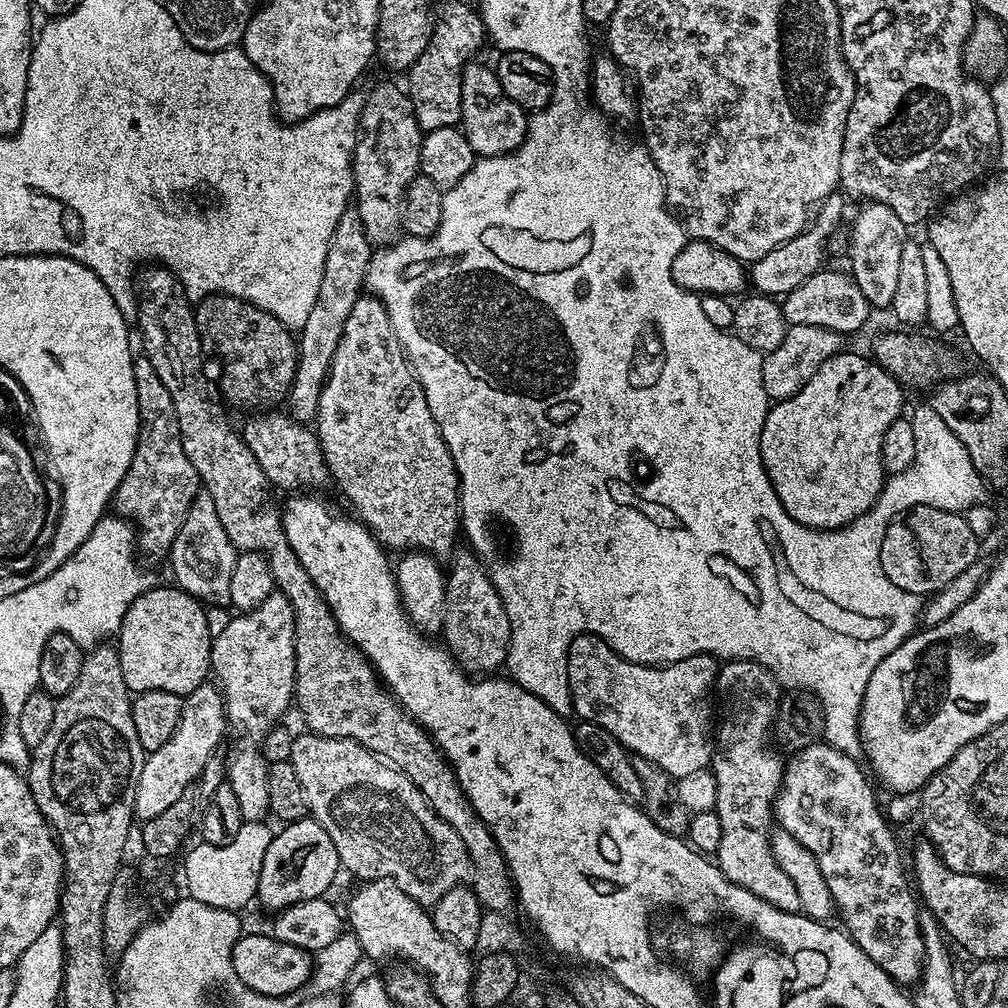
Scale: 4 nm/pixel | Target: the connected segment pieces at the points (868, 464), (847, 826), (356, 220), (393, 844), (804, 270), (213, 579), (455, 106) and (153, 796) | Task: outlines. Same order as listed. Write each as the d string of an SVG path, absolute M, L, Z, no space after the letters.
M845 350L832 356L790 398L773 403L760 435L760 457L766 474L790 518L811 528L844 528L874 505L884 488L882 440L886 430L901 419L905 389L875 359Z
M808 742L801 748L804 749L784 765L784 780L774 801L775 823L790 830L790 834L816 856L818 870L822 870L822 878L826 878L826 886L830 886L839 919L844 919L843 927L854 943L897 984L915 985L924 973L924 935L920 933L922 908L909 877L908 880L904 877L906 860L900 857L900 848L892 833L894 828L885 809L876 801L873 781L864 777L865 769L860 769L853 757L834 750L834 746Z
M349 208L340 216L338 226L332 231L331 244L327 248L326 262L323 263L322 283L314 302L314 309L306 318L306 326L298 334L295 381L287 401L287 404L289 403L287 411L297 422L312 422L316 419L321 390L328 378L334 354L337 353L338 342L341 341L346 320L354 308L354 303L362 294L373 255L374 248L363 230L359 212Z
M307 730L301 731L301 733L296 736L296 741L292 747L292 765L294 771L298 773L298 782L302 782L302 790L306 794L311 819L317 820L322 826L322 830L326 830L328 840L334 842L334 850L338 850L338 858L345 873L353 872L354 875L361 876L359 879L364 882L392 880L406 895L425 906L437 904L442 898L442 894L446 894L451 888L463 885L469 879L468 851L466 846L462 846L462 838L458 838L456 831L428 805L426 798L418 790L418 786L414 786L414 782L410 782L410 778L406 778L403 772L393 768L391 764L381 760L380 757L363 748L358 742L343 740L342 738L315 736L313 732Z
M839 191L832 192L815 209L807 228L803 228L794 238L790 238L790 242L782 242L782 246L770 250L770 254L751 261L751 287L756 287L753 289L761 296L783 298L798 286L802 286L806 278L821 271L825 267L824 251L828 248L828 236L835 234L836 227L844 216L844 203L846 203L845 197Z
M207 494L197 495L170 549L172 576L176 579L173 580L175 587L195 596L205 605L227 605L230 594L230 574L234 570L237 555L236 547L226 534L226 530L222 530L222 522L218 522L214 502Z
M448 4L441 12L439 9L426 50L422 50L418 62L414 62L414 66L406 73L406 91L412 100L421 133L454 128L460 124L462 74L465 66L475 57L472 55L483 46L484 36L484 17L475 7Z
M205 682L194 691L183 697L182 714L178 718L178 726L174 734L158 750L147 753L142 766L142 774L136 787L137 821L158 818L162 810L167 810L182 798L182 794L190 785L201 779L200 771L208 764L208 759L216 752L220 739L224 736L224 728L229 727L228 717L224 715L224 697L215 683Z

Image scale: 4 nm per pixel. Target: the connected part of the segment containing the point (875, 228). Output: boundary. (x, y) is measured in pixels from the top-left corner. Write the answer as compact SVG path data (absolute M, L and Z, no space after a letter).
M868 202L856 216L852 224L852 245L848 248L848 256L852 259L850 275L855 280L858 290L866 294L869 305L873 309L891 309L894 294L898 287L898 270L902 258L902 246L906 243L906 226L890 206L882 206Z

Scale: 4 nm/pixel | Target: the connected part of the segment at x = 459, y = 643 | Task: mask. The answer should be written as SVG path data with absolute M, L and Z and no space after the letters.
M471 550L459 552L451 557L452 569L449 567L446 572L443 643L465 673L496 674L508 659L510 618L485 565L480 565L483 564L481 557Z

